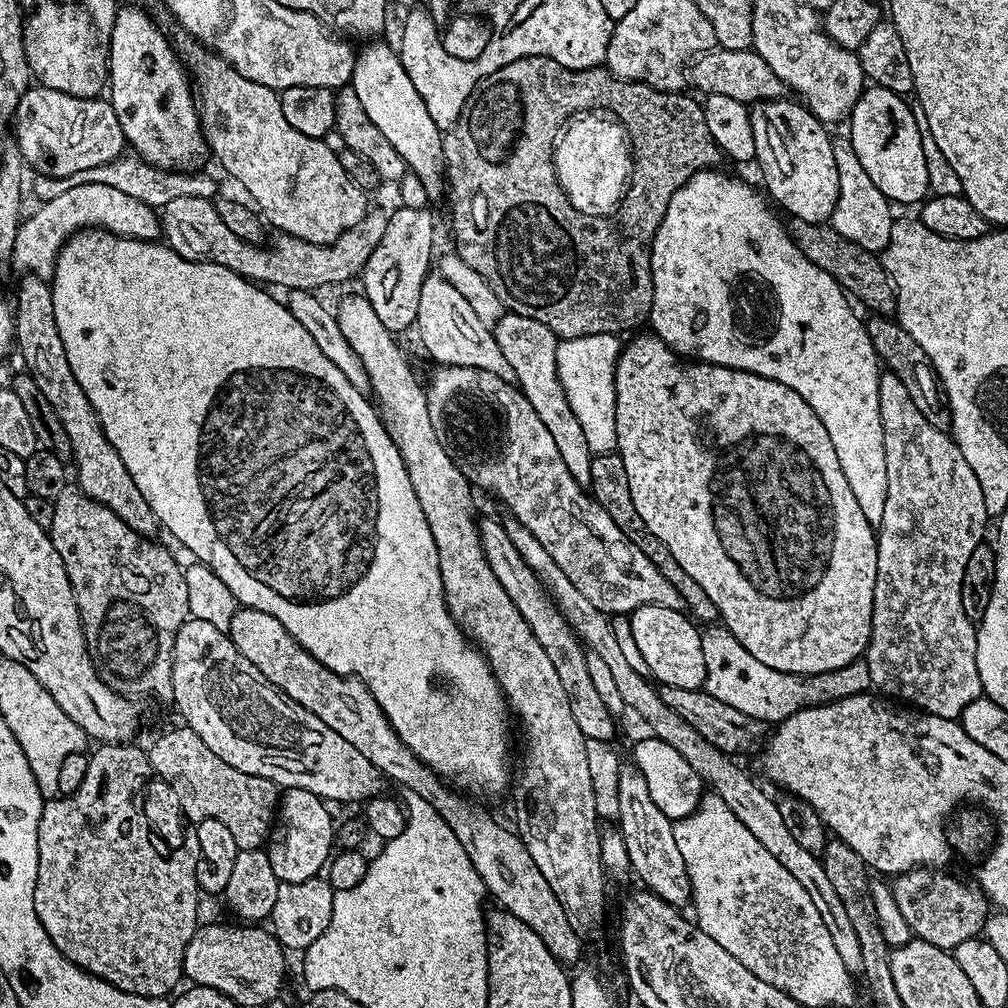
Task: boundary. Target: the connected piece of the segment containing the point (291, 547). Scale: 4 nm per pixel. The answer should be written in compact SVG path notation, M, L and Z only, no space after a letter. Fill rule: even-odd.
M85 228L64 241L59 254L56 255L56 266L52 269L50 283L54 298L54 322L58 322L58 334L62 337L62 347L66 349L66 359L70 361L70 370L74 370L74 378L78 378L78 386L82 386L86 398L90 398L90 406L94 406L106 438L114 446L114 450L118 450L126 470L130 470L130 478L134 478L134 486L142 490L142 498L146 498L150 510L154 510L159 527L163 531L165 528L182 547L189 548L196 555L193 557L199 563L212 568L214 574L218 574L218 578L222 578L222 582L230 586L230 594L234 594L237 605L262 610L266 614L274 614L274 618L278 618L278 622L286 626L288 633L314 658L318 658L322 666L334 670L340 676L351 676L364 683L370 690L370 694L374 694L374 698L382 706L398 738L426 767L433 768L445 781L451 782L457 789L467 790L473 797L484 798L480 796L498 795L507 784L510 784L510 776L508 780L508 720L510 721L508 700L500 689L500 683L492 673L492 668L484 653L469 637L465 636L463 630L457 626L448 612L444 601L442 574L438 566L438 546L434 546L434 534L430 534L430 522L426 522L426 514L422 514L422 506L418 502L418 494L414 494L414 486L410 482L410 474L406 470L404 459L400 457L396 443L388 437L388 429L384 427L381 413L374 407L373 401L361 389L355 388L346 378L346 374L342 374L342 370L338 370L338 366L334 366L334 362L330 362L330 358L322 354L322 350L318 350L318 342L314 342L306 326L302 326L302 322L298 322L298 318L290 314L287 303L280 301L279 304L268 293L271 291L265 290L245 276L234 274L234 270L226 270L226 266L182 258L174 249L169 248L167 243L155 240L133 240L130 236L116 236L113 232L106 232L102 228ZM435 679L441 680L444 688L436 688Z

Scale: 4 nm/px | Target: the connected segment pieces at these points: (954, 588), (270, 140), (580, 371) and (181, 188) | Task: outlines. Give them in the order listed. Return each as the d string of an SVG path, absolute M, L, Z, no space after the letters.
M887 370L881 371L878 382L878 410L882 418L882 434L886 450L886 494L888 497L886 498L886 507L882 509L882 522L878 525L876 542L878 578L874 582L874 614L872 615L870 642L866 653L872 688L893 701L903 702L921 712L929 712L931 716L959 721L962 710L966 710L966 706L970 706L970 702L977 700L984 691L982 678L978 678L977 625L970 618L966 618L966 610L962 610L962 574L966 574L966 561L970 559L970 554L986 540L984 527L990 523L990 517L986 510L986 498L982 498L982 486L978 486L978 478L974 478L974 470L970 470L970 462L966 462L966 458L962 458L962 450L955 440L947 431L941 430L924 417L922 410L918 410L918 406L910 398L902 378L898 378L893 372Z
M180 30L174 36L174 47L177 56L184 61L185 65L190 69L191 79L194 81L195 91L198 93L198 111L200 114L200 127L204 129L204 138L210 149L211 155L216 155L216 160L248 191L247 199L258 209L259 215L265 221L268 220L280 232L285 232L288 238L292 240L305 240L311 244L333 244L341 234L347 232L349 228L358 226L358 222L362 222L364 215L370 211L368 204L369 197L358 186L354 186L354 182L350 182L350 178L346 174L346 170L342 170L342 162L339 155L334 150L330 150L324 144L323 139L307 137L306 134L299 133L294 130L288 122L285 115L282 114L282 102L278 95L277 89L267 88L258 82L250 82L250 78L242 78L242 74L238 74L238 70L234 70L234 66L230 66L230 62L226 62L219 54L213 52L212 49L204 47L199 40L194 39L189 32Z
M594 334L582 338L560 340L556 345L558 374L568 395L570 406L578 418L578 423L586 426L616 426L616 395L614 394L614 374L618 355L616 336Z
M135 154L125 155L119 160L112 160L102 166L94 166L90 170L82 170L76 173L74 180L78 184L98 182L102 186L114 186L114 190L122 190L122 194L130 194L130 198L138 198L157 210L164 209L166 202L171 202L171 200L177 198L201 196L207 200L212 200L217 195L217 193L215 194L215 178L207 176L204 170L173 172L167 168L159 168L153 164L148 164Z

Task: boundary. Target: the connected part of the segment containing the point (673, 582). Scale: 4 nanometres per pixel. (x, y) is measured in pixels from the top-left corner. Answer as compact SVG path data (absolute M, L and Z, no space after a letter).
M616 452L593 455L590 466L590 495L600 503L602 510L606 510L606 514L610 514L610 518L614 518L614 526L618 526L618 530L622 530L622 534L626 534L626 538L630 538L630 542L634 542L634 546L638 546L638 550L642 550L642 554L646 554L646 558L650 558L650 562L658 566L670 586L674 586L674 590L682 594L685 609L697 621L712 622L717 619L716 607L714 602L710 602L710 594L706 594L706 590L702 590L702 586L698 586L698 582L694 582L694 578L690 578L690 574L686 574L686 570L682 570L678 562L674 562L674 554L670 554L670 550L666 550L666 546L662 546L662 542L658 542L658 538L650 534L638 510L634 510L634 498L630 498L630 478L626 478L626 466Z

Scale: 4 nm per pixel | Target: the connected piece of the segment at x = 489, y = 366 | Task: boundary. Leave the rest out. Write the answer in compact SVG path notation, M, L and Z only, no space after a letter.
M429 274L426 282L422 282L422 295L418 297L418 318L414 325L420 331L420 340L437 365L470 366L478 370L490 370L490 374L498 374L503 380L515 381L514 370L510 370L510 362L502 350L498 350L498 342L493 329L478 322L478 314L474 314L470 302L446 282L439 274Z

